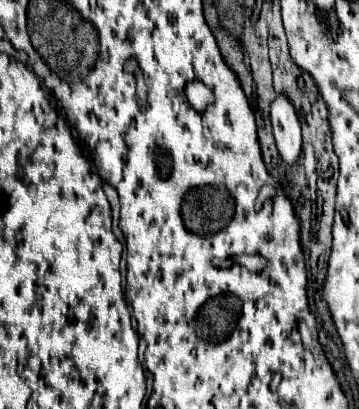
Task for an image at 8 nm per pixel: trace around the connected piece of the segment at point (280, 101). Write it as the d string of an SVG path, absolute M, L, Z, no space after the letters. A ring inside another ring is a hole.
M275 95L269 113L277 149L285 163L295 165L301 157L301 125L295 107L287 95Z

